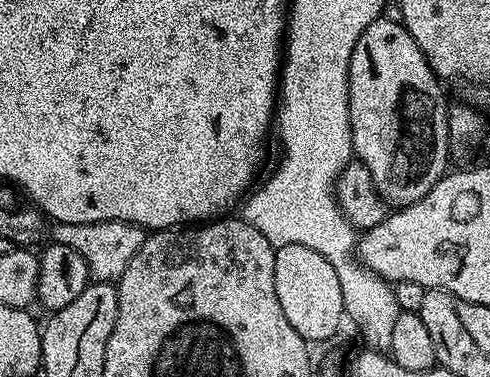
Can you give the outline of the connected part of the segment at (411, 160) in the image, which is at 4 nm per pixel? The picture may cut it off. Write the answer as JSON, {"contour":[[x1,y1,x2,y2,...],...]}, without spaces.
{"contour":[[379,18,360,34,348,70,350,137,354,156,372,174,372,182,387,205,405,206,424,198,448,171,448,103,442,91,443,85,405,24]]}

